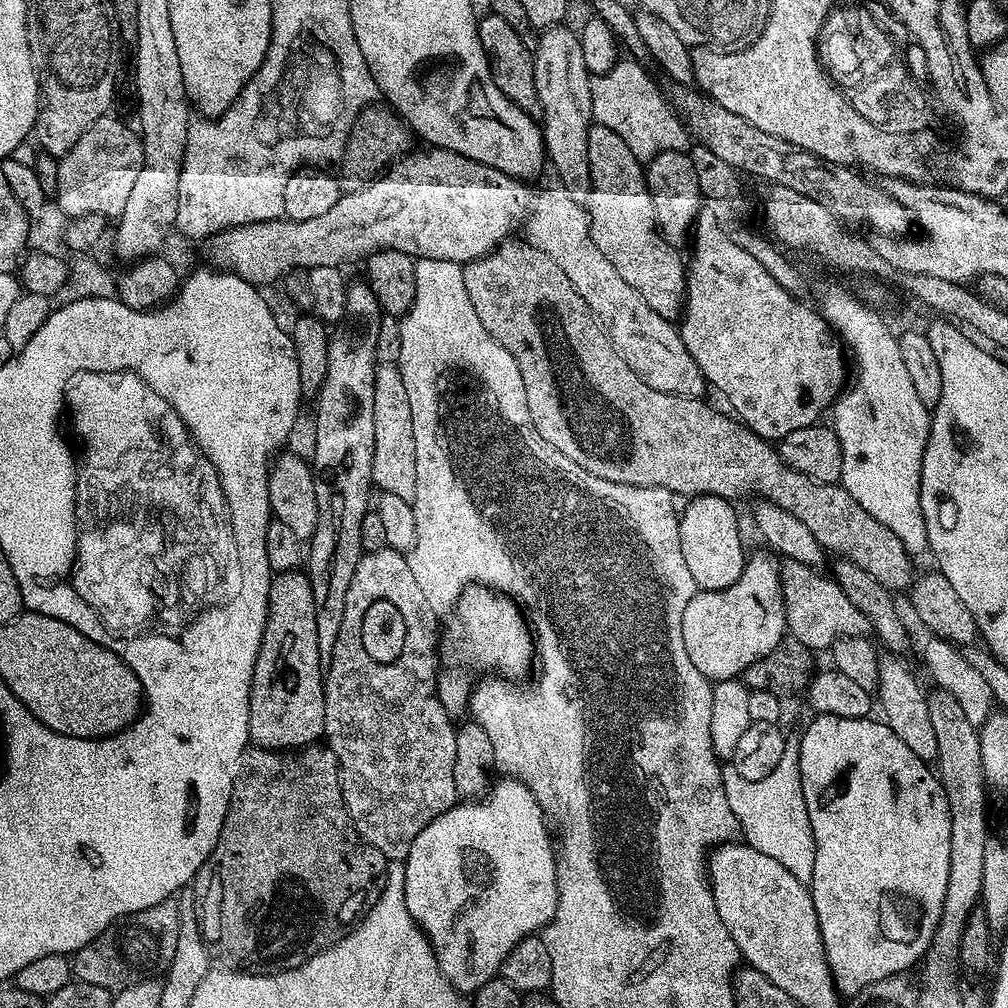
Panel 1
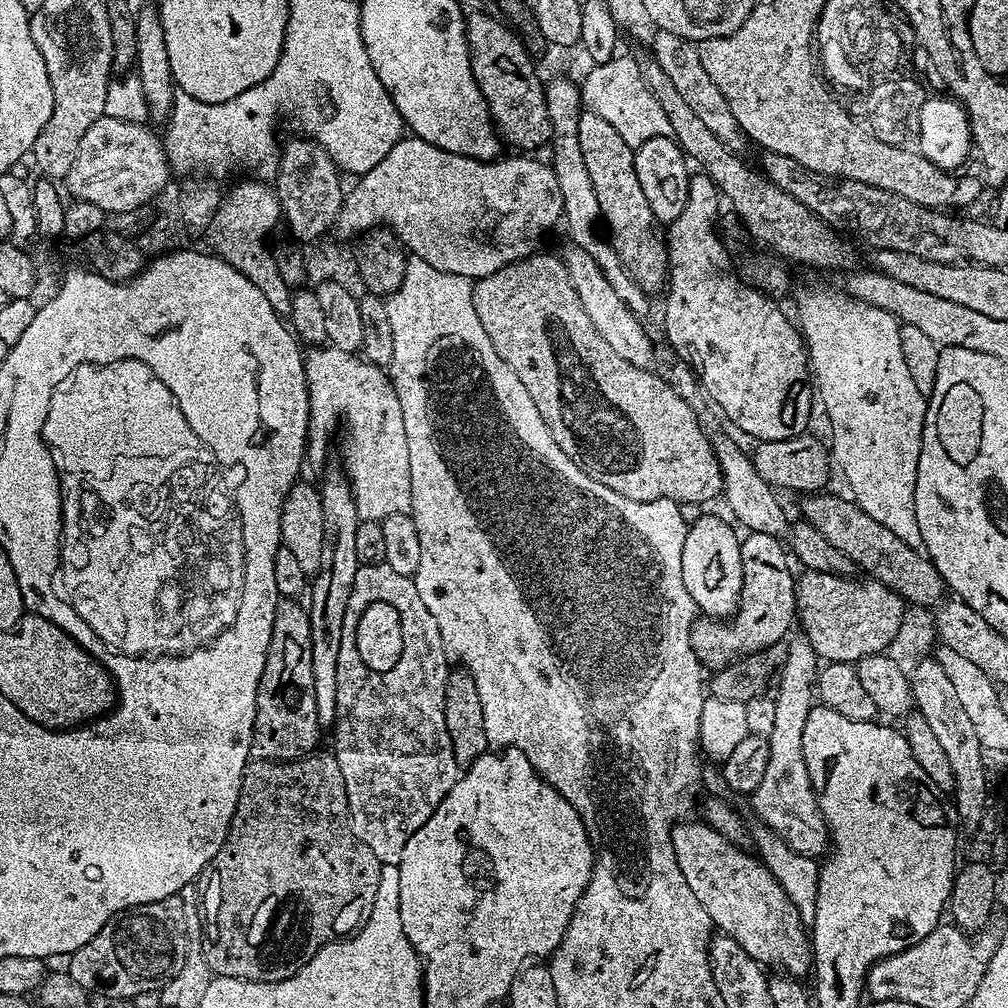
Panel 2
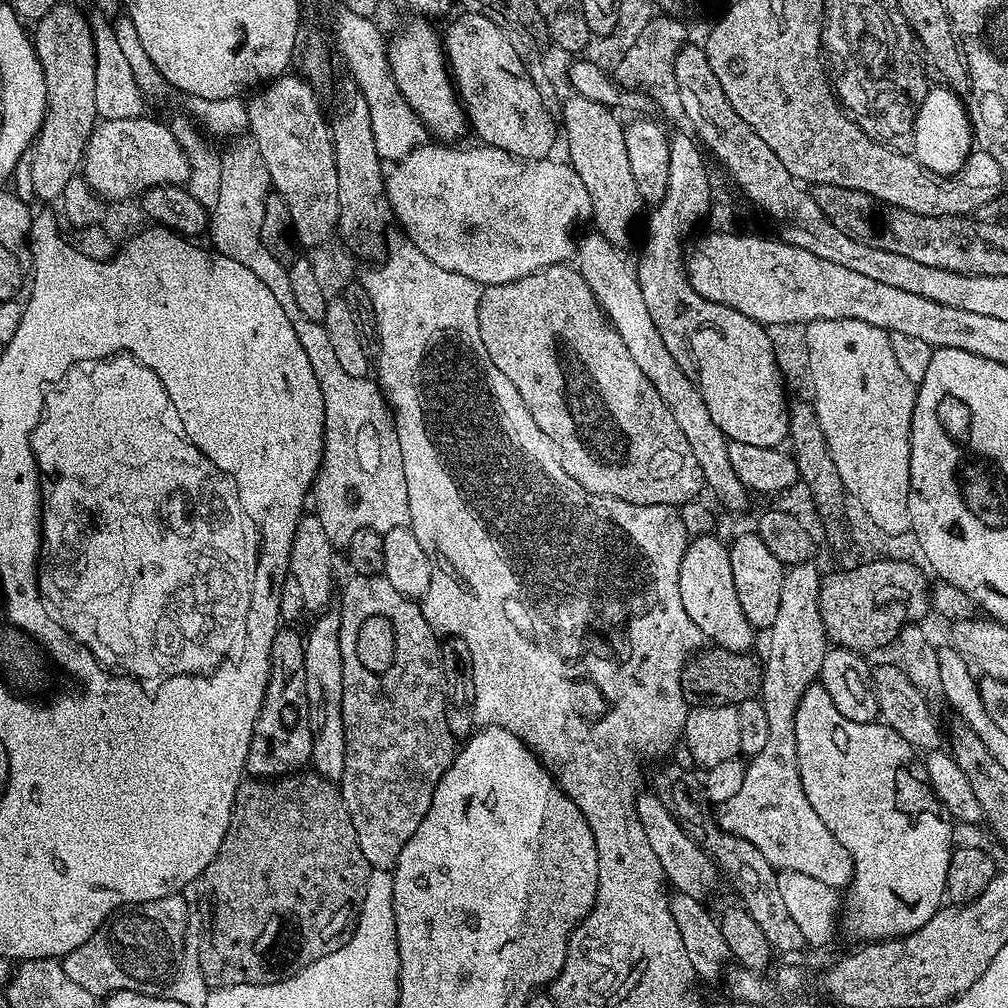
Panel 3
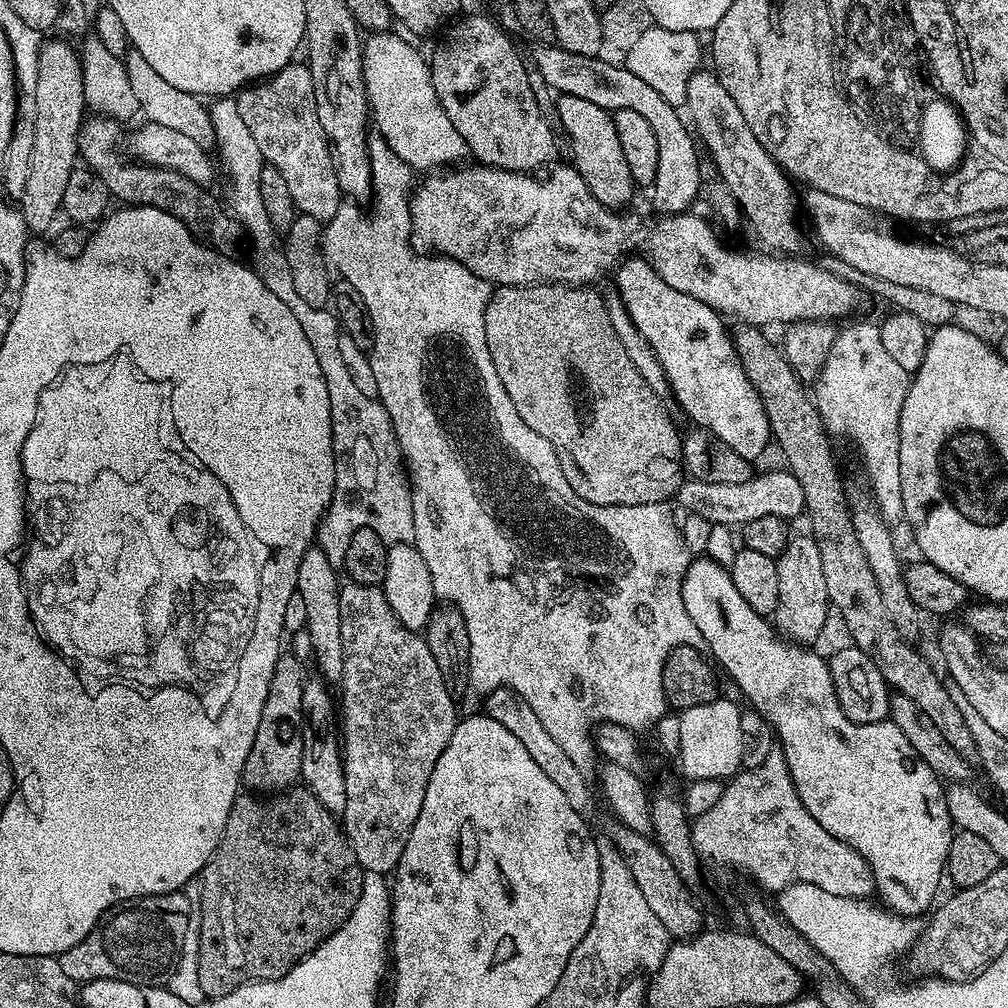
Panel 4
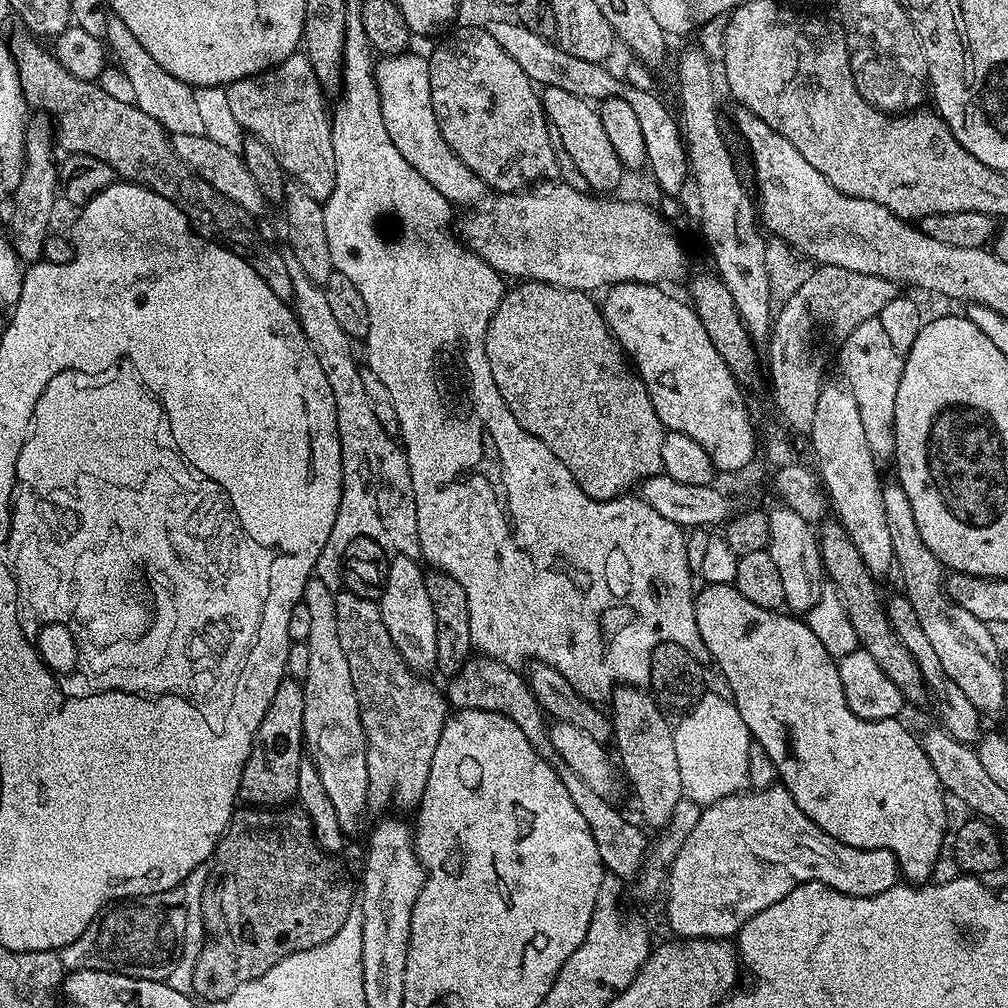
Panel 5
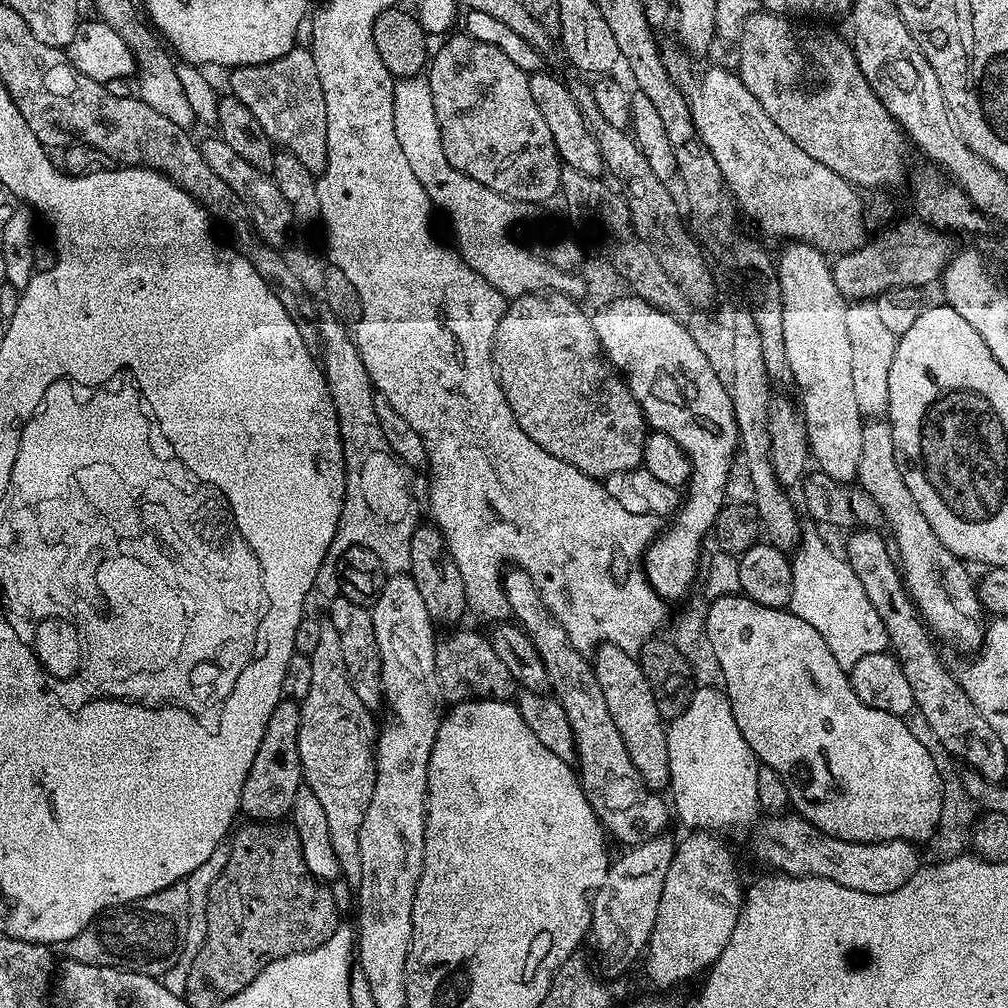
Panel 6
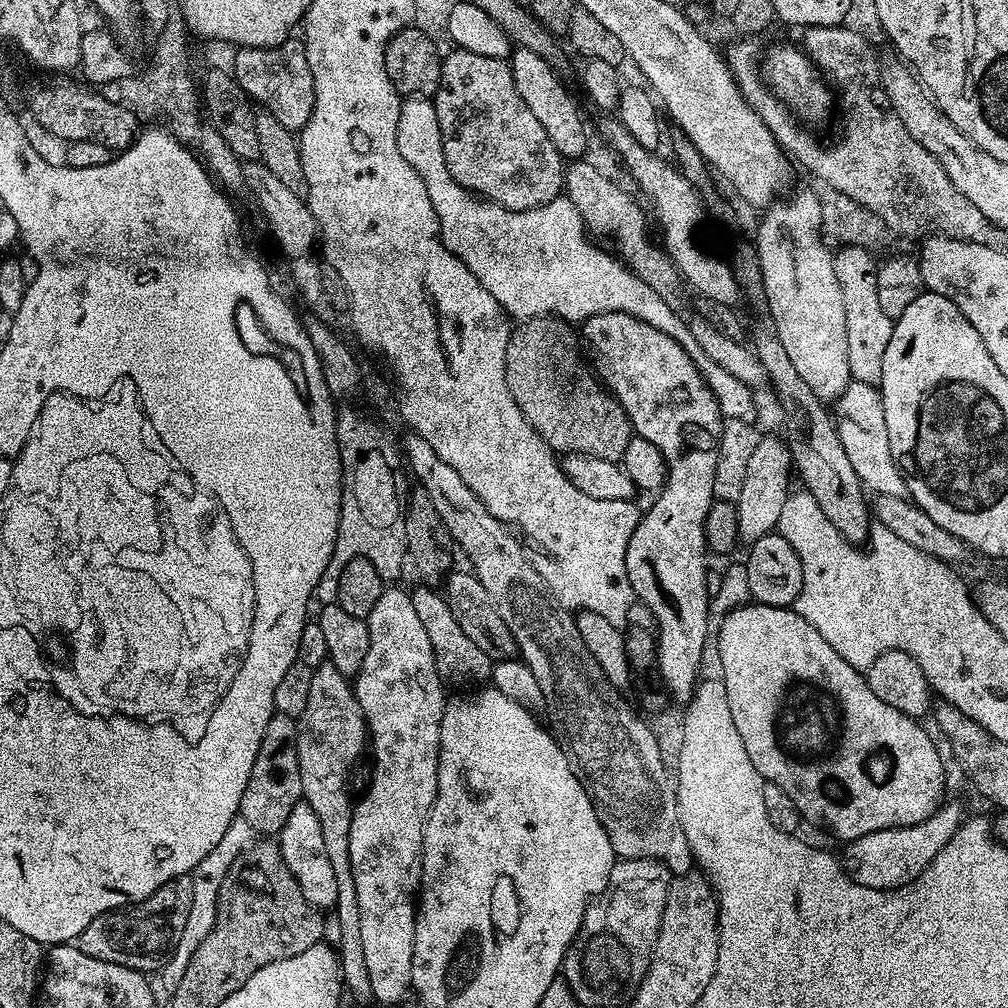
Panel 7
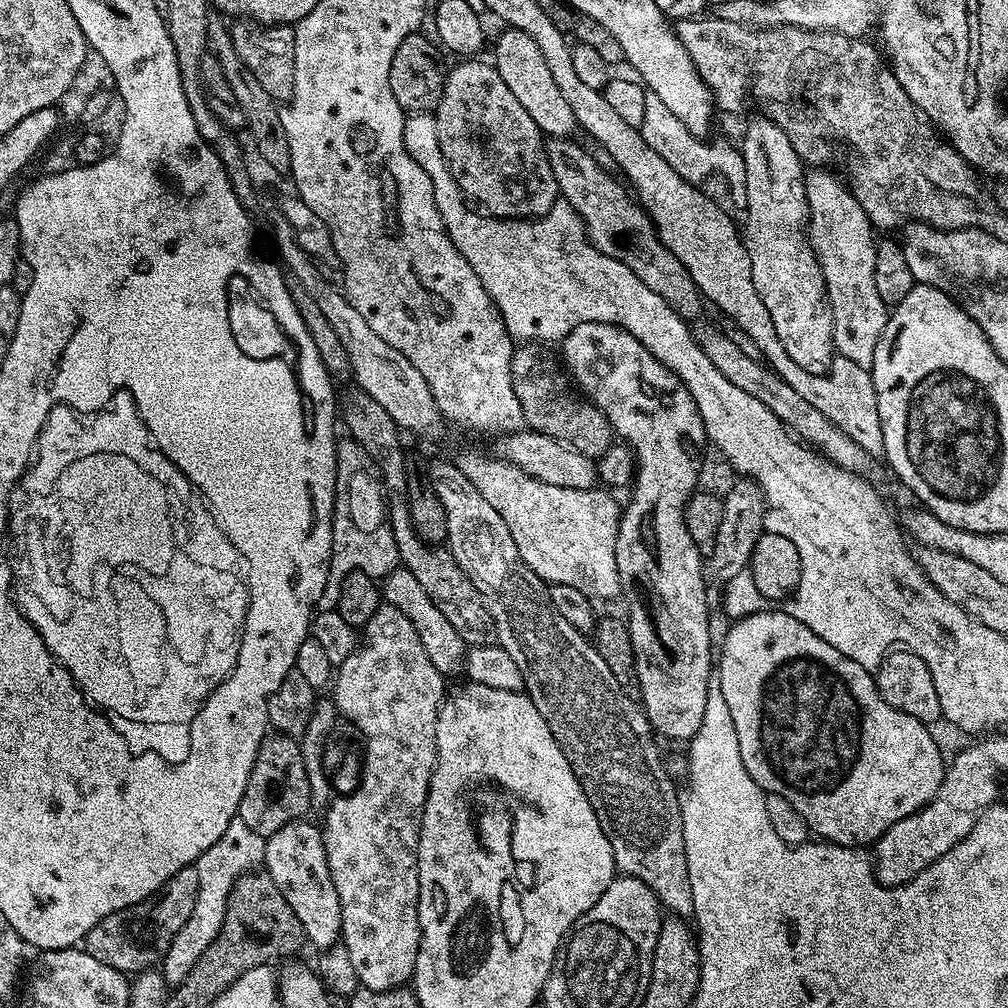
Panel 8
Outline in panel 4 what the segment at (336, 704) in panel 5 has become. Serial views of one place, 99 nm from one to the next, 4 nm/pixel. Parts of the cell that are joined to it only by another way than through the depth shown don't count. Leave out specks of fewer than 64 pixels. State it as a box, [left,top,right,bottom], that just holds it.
[296,546,342,682]

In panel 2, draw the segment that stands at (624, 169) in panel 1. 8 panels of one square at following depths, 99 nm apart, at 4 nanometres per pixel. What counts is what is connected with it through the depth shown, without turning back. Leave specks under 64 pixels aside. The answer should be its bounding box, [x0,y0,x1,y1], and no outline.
[578,110,668,294]

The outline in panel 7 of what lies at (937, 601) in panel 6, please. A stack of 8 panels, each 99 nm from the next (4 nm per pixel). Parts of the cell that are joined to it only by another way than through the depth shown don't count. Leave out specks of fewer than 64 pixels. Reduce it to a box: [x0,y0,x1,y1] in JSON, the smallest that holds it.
[834,379,909,499]

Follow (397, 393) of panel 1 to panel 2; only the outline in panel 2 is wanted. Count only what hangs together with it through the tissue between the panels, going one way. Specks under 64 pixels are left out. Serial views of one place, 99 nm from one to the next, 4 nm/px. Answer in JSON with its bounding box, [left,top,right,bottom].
[304,346,412,520]

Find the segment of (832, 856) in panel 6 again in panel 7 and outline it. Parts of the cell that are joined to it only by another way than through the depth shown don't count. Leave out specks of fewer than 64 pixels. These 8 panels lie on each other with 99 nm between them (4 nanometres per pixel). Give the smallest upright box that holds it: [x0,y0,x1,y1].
[842,802,966,890]

